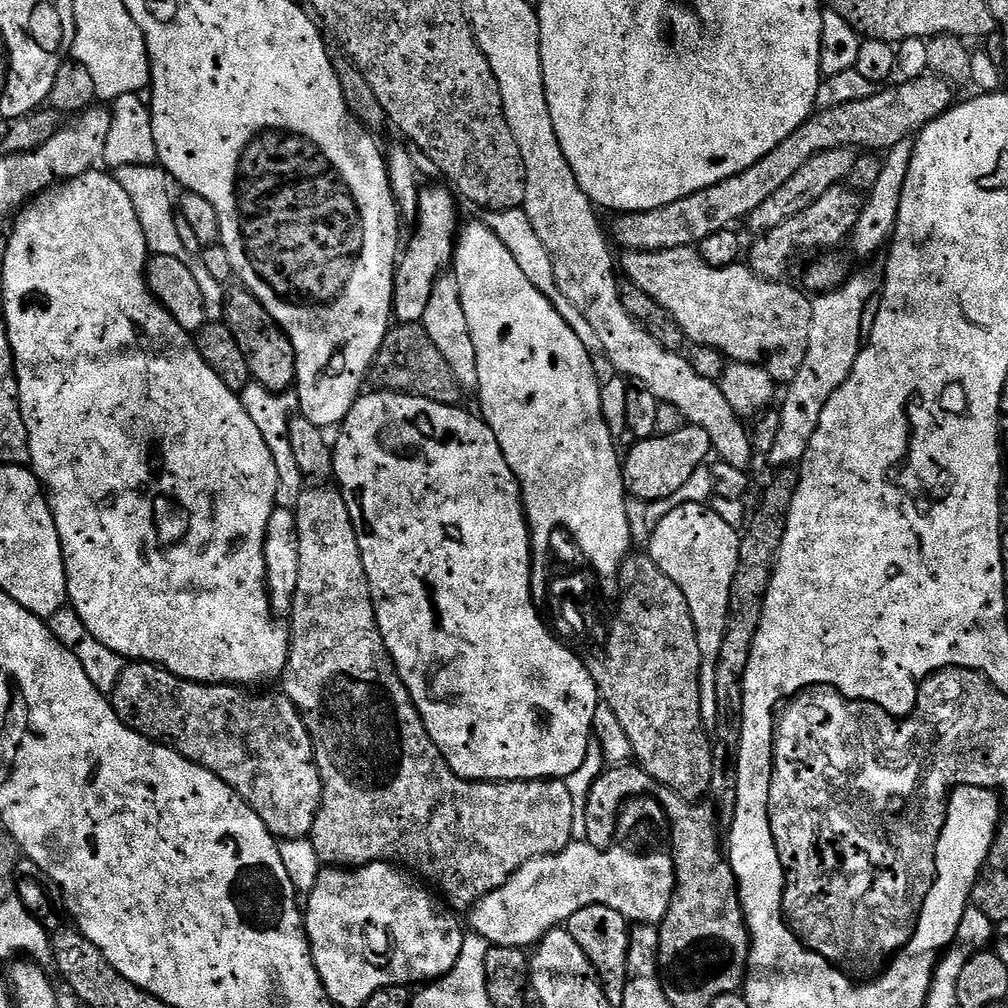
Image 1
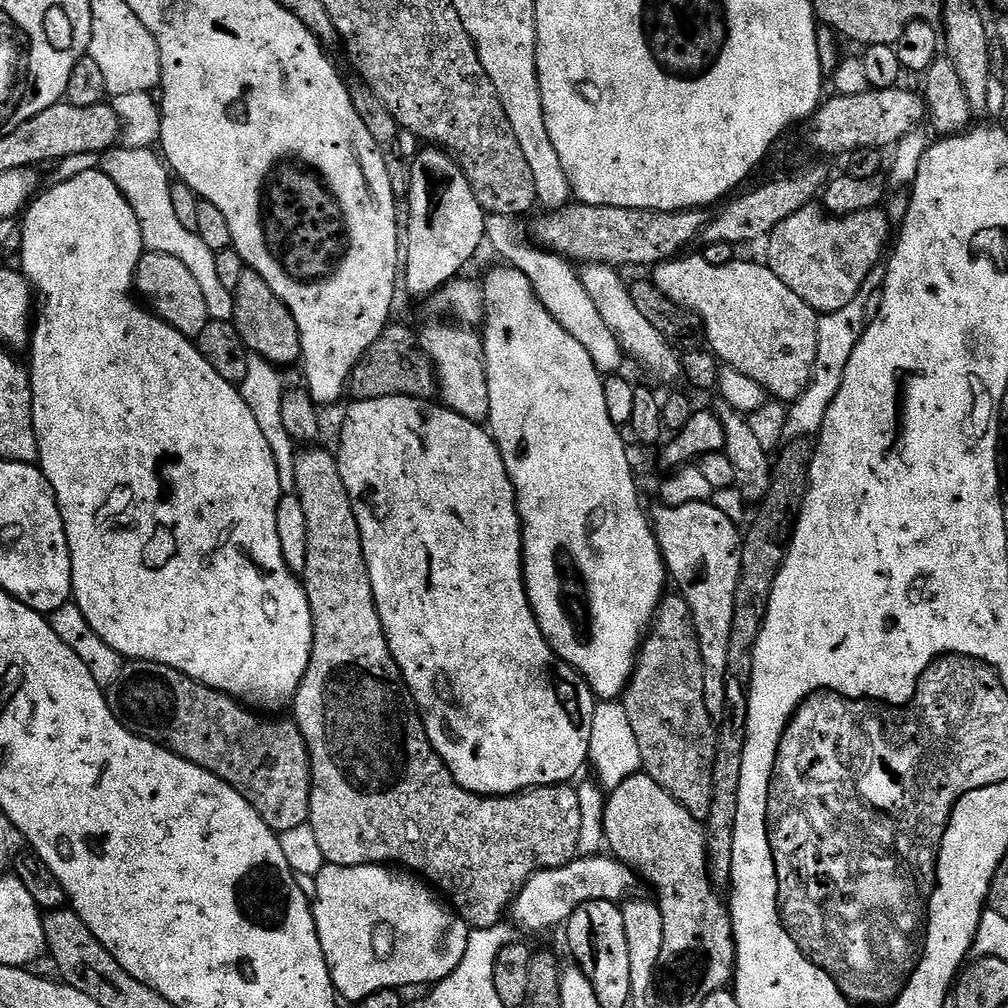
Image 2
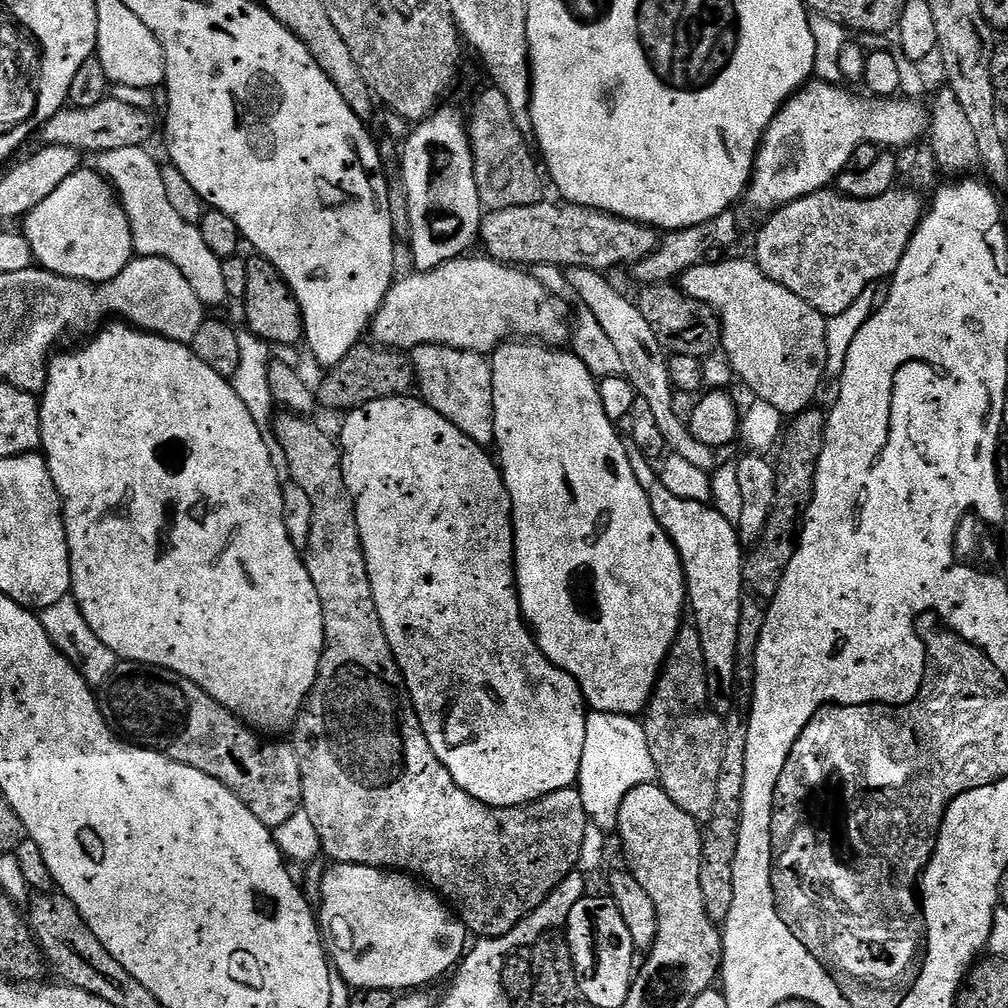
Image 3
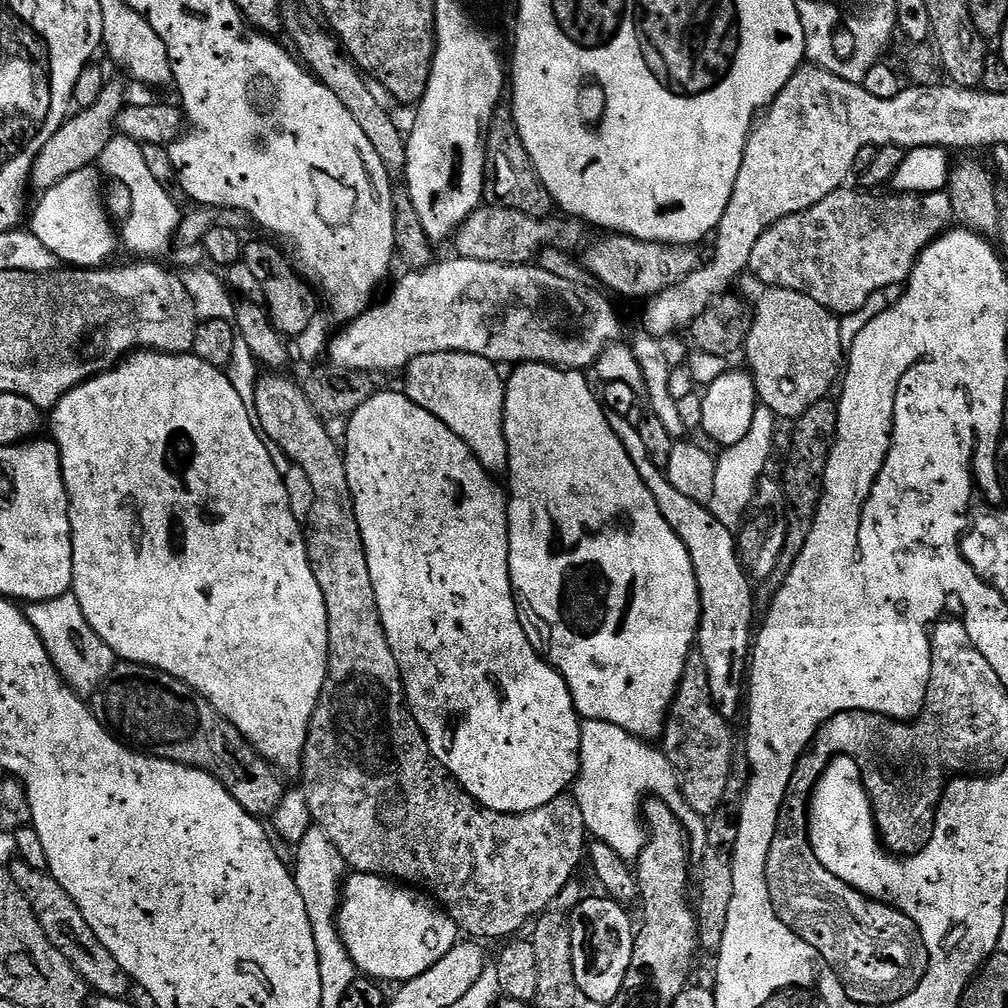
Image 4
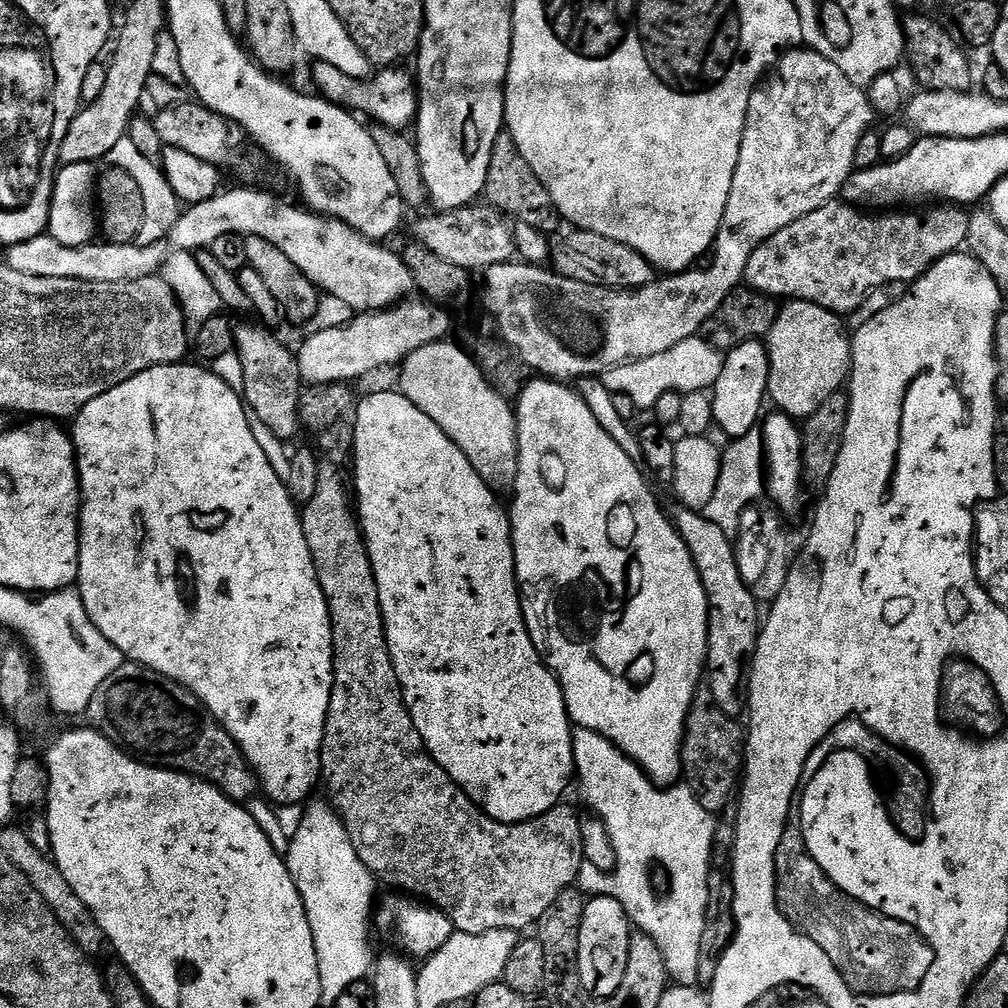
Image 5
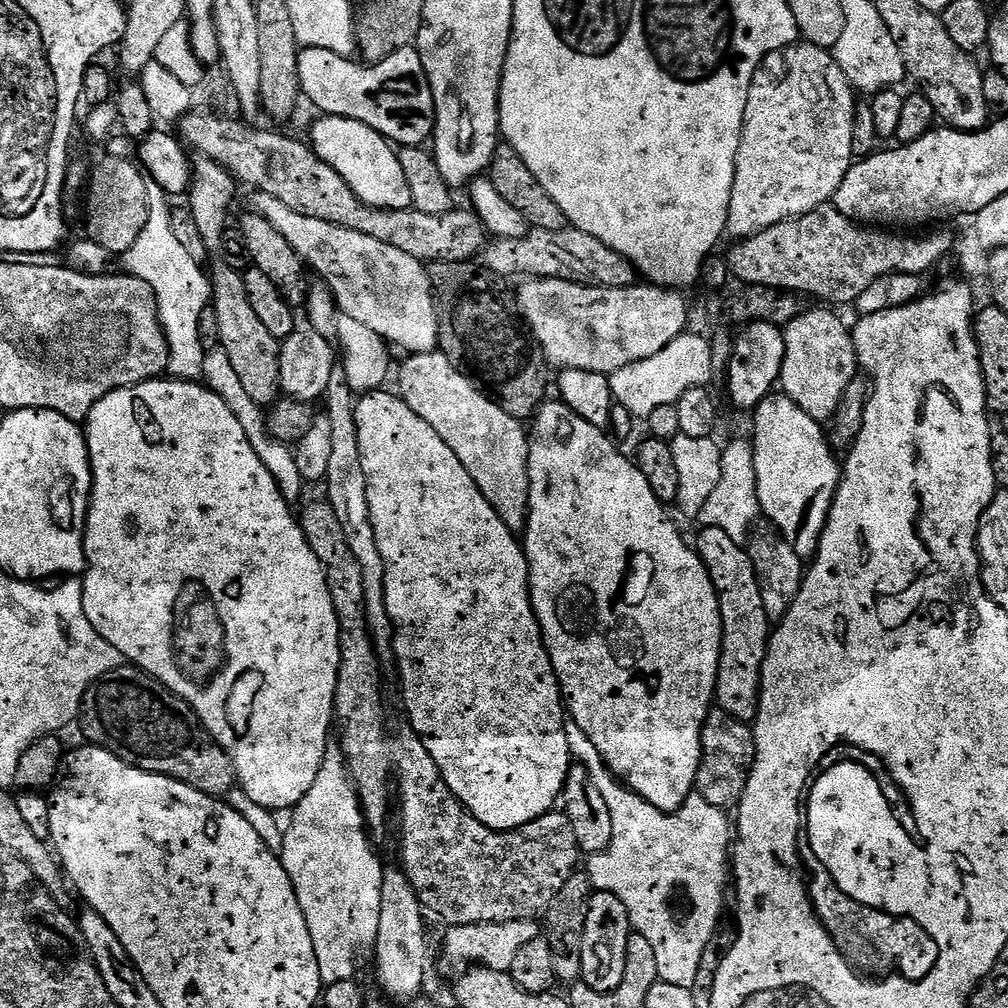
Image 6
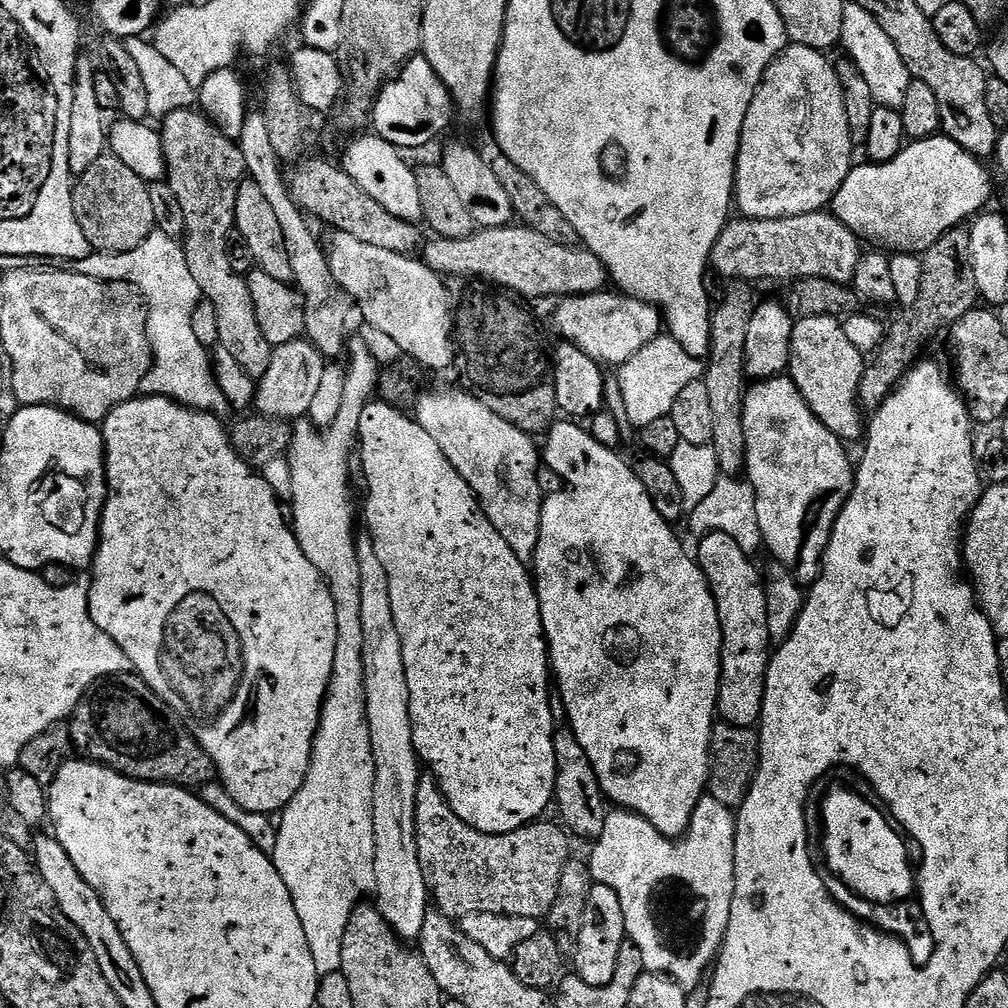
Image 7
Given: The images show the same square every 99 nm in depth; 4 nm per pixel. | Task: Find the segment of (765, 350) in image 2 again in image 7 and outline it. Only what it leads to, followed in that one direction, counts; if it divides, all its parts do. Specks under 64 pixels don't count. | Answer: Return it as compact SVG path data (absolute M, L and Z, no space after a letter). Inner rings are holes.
M837 317L802 318L793 323L791 378L798 386L806 406L810 406L826 430L845 442L859 441L862 436L862 409L856 395L865 363L865 353L859 352L849 342L844 325Z

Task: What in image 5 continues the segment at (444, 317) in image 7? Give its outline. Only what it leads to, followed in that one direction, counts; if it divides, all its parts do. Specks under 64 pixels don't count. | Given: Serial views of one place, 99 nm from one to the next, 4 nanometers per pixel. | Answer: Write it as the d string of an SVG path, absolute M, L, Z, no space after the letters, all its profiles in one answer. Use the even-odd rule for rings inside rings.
M256 188L221 190L206 202L185 207L166 240L173 244L171 247L175 251L194 254L211 249L214 238L222 234L266 238L266 242L278 246L312 284L353 308L356 314L378 312L413 295L412 271L404 264L403 255L396 253L395 256L390 249L384 248L388 246L368 240L341 220L300 208L283 204L278 197Z

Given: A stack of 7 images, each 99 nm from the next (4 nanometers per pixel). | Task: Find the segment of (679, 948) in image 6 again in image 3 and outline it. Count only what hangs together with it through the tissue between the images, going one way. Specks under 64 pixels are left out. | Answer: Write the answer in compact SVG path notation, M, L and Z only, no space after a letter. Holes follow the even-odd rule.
M589 711L578 787L582 806L591 822L582 838L577 871L591 876L601 868L606 856L606 838L602 831L616 832L622 798L626 798L630 790L651 784L656 779L654 758L650 758L650 742L646 742L643 723L634 716Z

